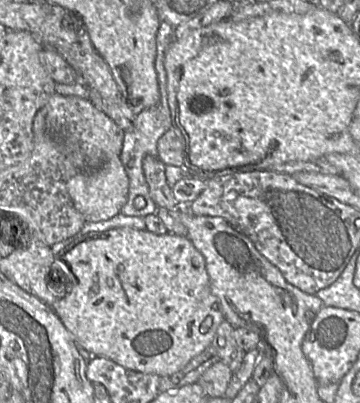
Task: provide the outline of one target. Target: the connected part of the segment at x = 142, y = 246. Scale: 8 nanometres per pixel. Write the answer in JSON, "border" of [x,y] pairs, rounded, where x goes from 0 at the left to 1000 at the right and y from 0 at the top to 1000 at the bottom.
{"border":[[[356,563],[303,568],[281,578],[253,581],[172,633],[194,663],[208,702],[181,734],[164,739],[142,762],[183,816],[200,829],[219,861],[233,864],[267,886],[289,886],[339,911],[392,926],[436,928],[456,935],[503,918],[517,903],[586,859],[597,824],[625,787],[611,767],[606,739],[586,725],[583,692],[572,670],[564,633],[544,618],[531,596],[483,578],[431,581],[408,571]]]}

